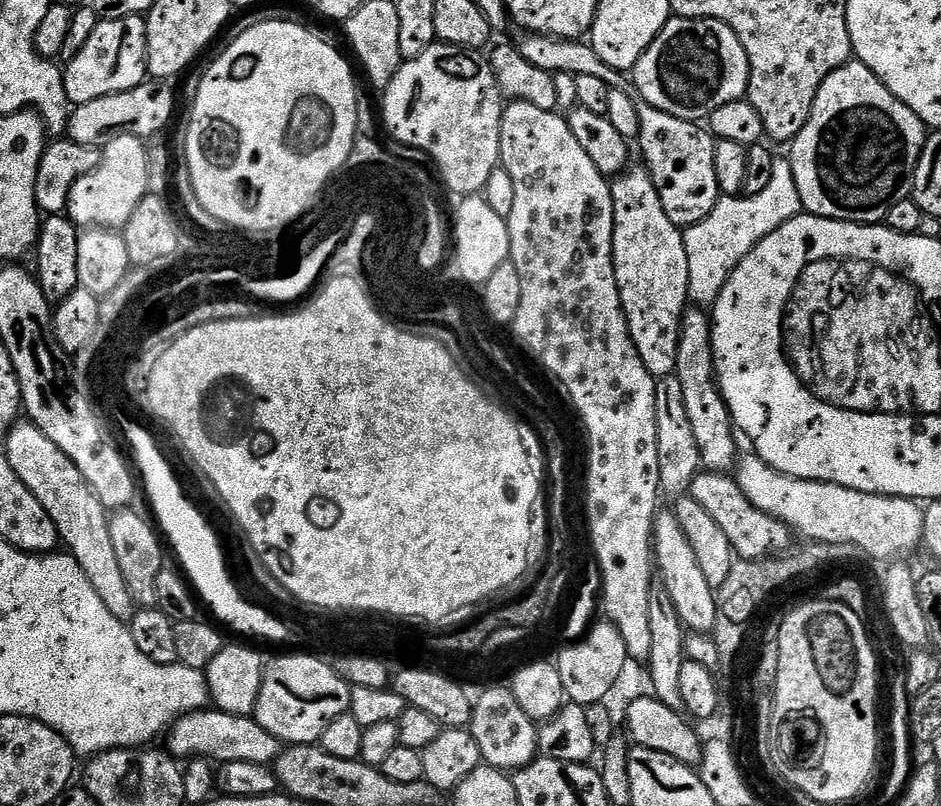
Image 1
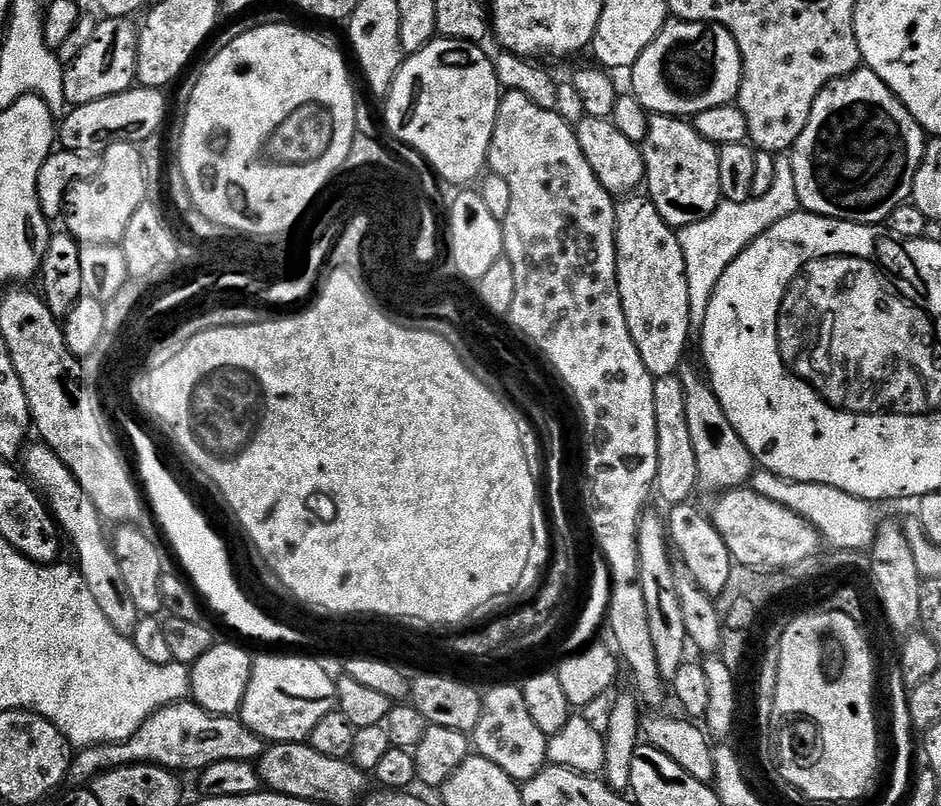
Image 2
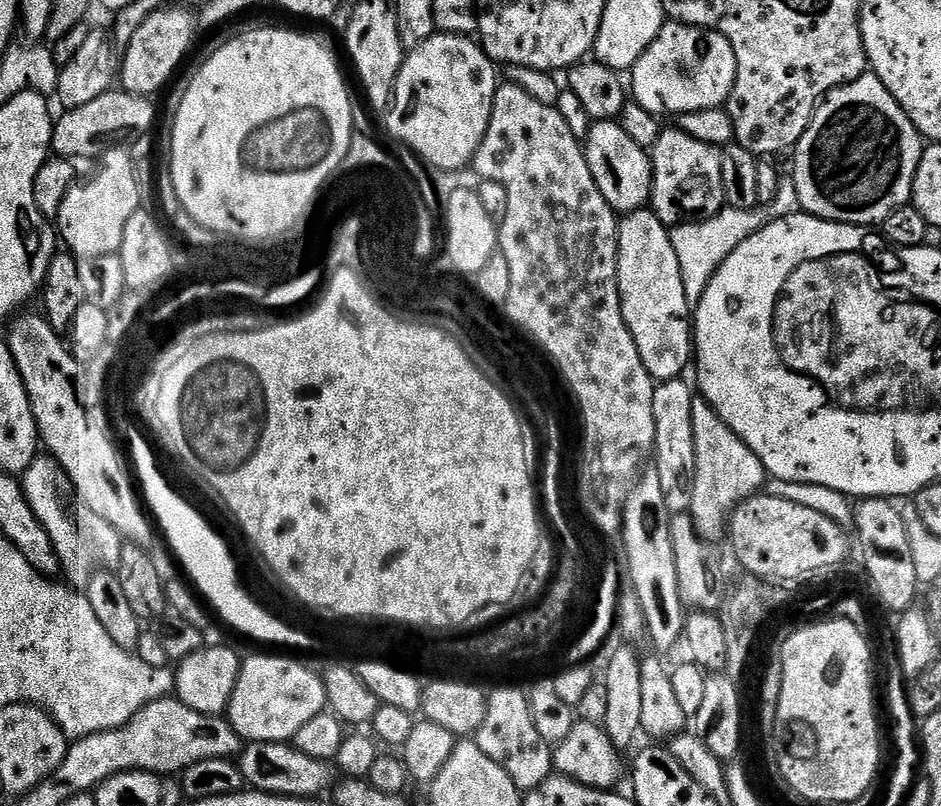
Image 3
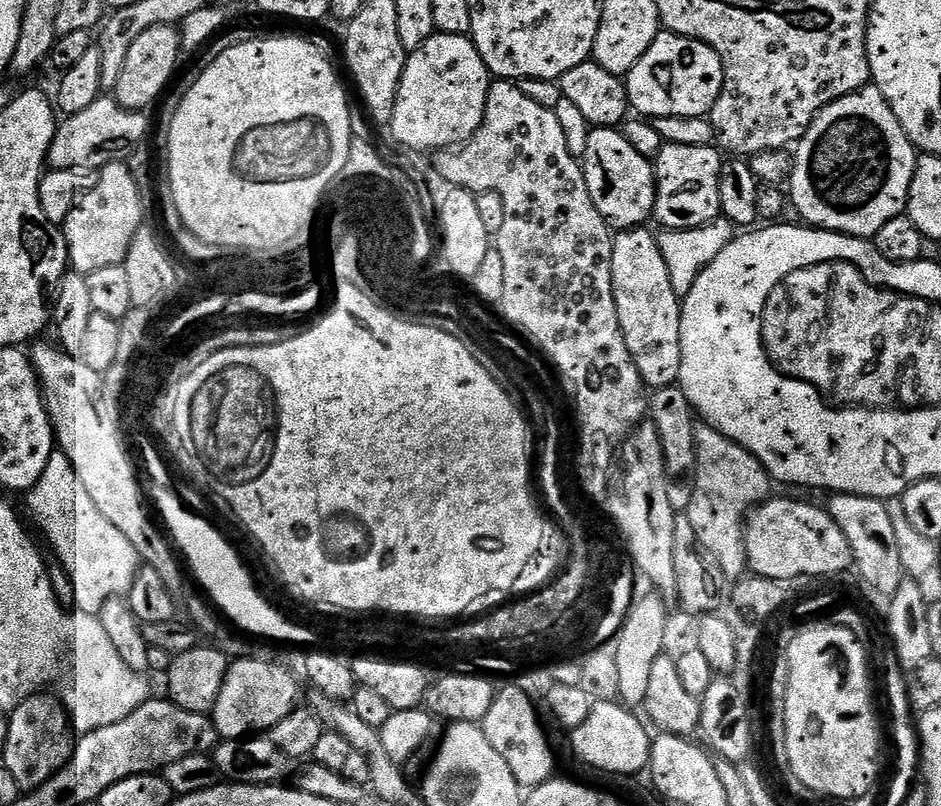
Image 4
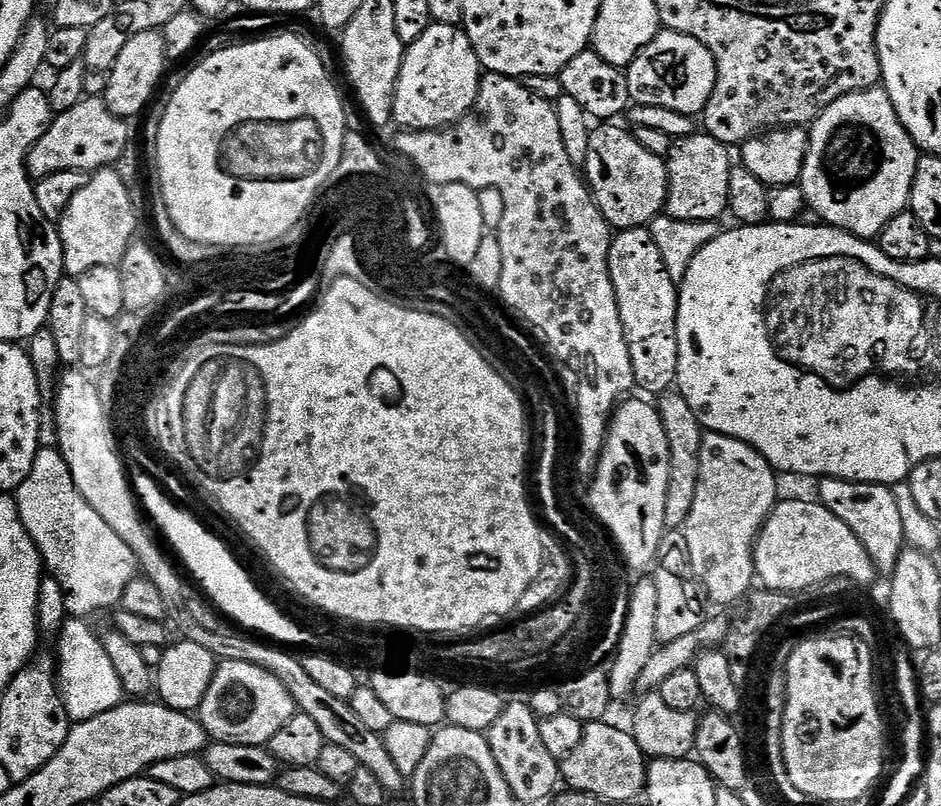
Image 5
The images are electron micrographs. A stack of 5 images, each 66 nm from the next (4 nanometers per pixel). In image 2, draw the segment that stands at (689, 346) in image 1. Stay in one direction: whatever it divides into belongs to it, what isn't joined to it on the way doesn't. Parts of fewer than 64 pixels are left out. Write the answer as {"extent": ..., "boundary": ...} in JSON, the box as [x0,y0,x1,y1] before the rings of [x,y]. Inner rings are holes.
{"extent":[679,367,754,494],"boundary":[[[685,367],[679,373],[680,381],[684,387],[684,397],[686,398],[686,426],[690,426],[690,442],[694,442],[694,458],[698,460],[697,481],[708,488],[713,488],[713,493],[719,494],[728,491],[729,488],[742,488],[749,483],[754,471],[754,461],[750,450],[738,438],[734,426],[726,418],[718,398],[712,393],[711,387],[695,372],[694,369]]]}

